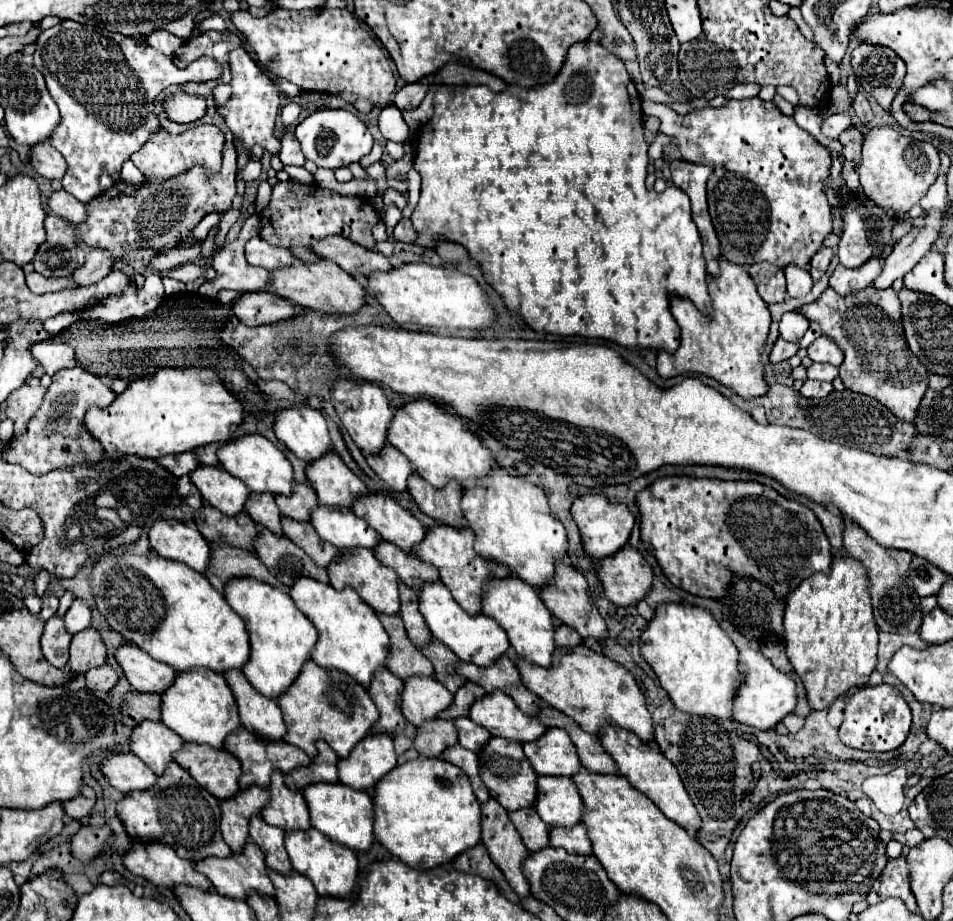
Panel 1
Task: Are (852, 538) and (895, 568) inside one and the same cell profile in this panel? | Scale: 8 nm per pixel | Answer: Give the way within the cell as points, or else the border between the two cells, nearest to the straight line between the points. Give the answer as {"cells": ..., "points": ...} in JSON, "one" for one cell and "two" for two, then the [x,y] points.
{"cells":"one","points":[[891,564]]}

